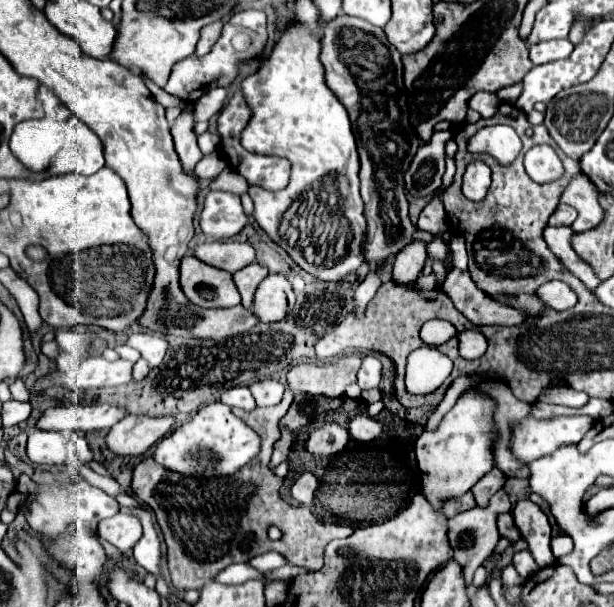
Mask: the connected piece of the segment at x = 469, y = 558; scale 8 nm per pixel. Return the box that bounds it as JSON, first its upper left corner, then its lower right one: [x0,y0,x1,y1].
[447,488,511,586]

